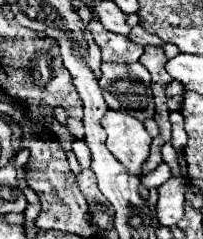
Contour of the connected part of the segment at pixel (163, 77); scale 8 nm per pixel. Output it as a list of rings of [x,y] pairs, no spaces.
[[[146,46],[140,62],[148,68],[153,84],[167,86],[173,80],[165,70],[168,58],[160,46]]]

